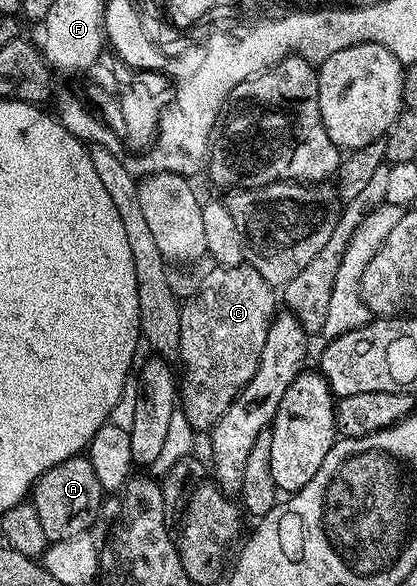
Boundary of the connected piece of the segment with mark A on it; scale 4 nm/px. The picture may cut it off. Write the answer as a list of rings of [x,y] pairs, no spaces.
[[[87,456],[61,460],[61,464],[49,468],[49,472],[40,476],[33,487],[33,504],[37,508],[41,528],[45,528],[48,543],[69,540],[69,536],[88,533],[95,517],[100,517],[104,498],[103,485],[97,480],[97,472],[93,472],[93,464]]]

